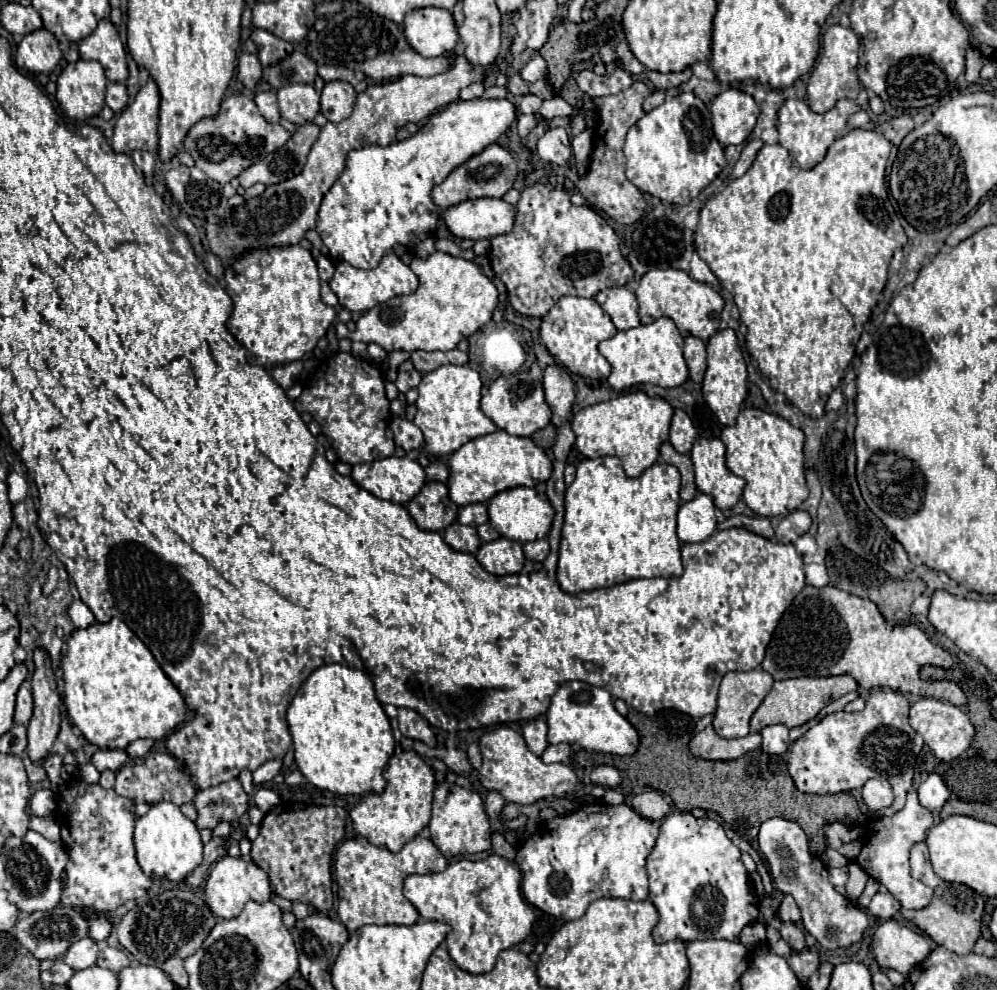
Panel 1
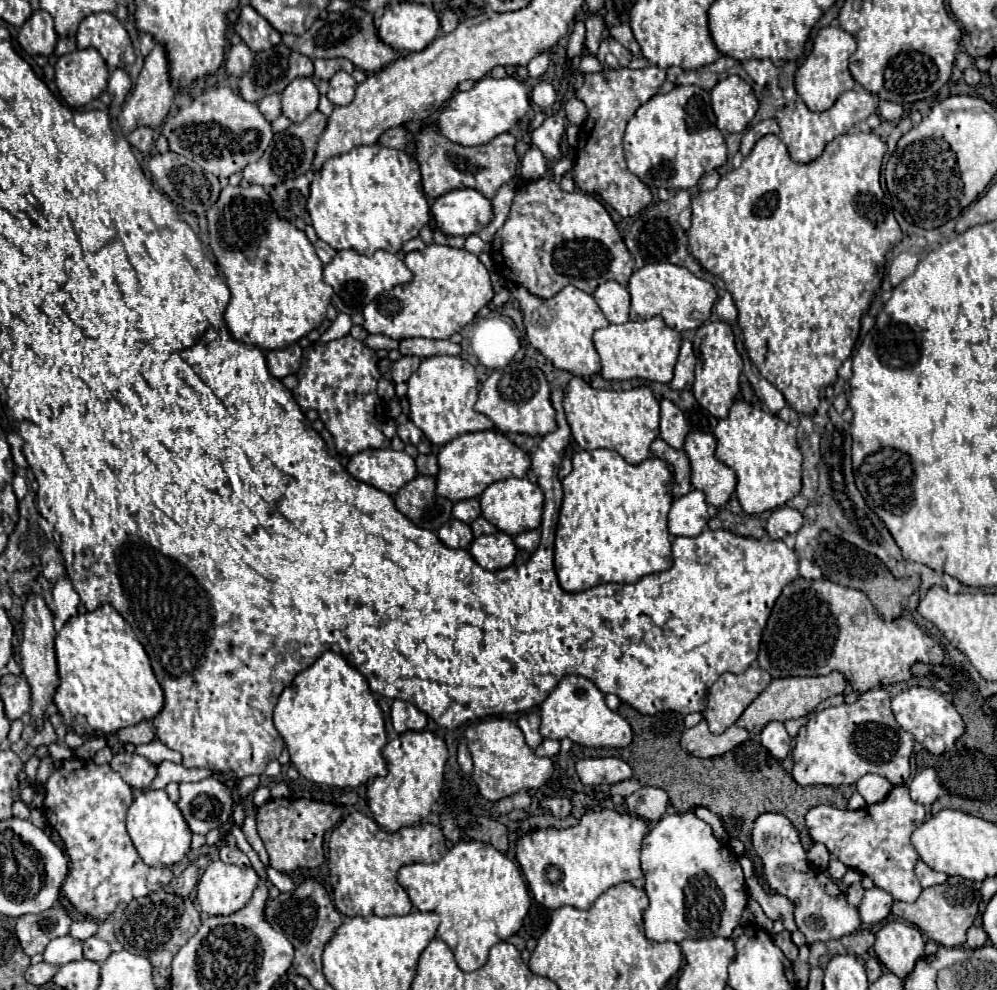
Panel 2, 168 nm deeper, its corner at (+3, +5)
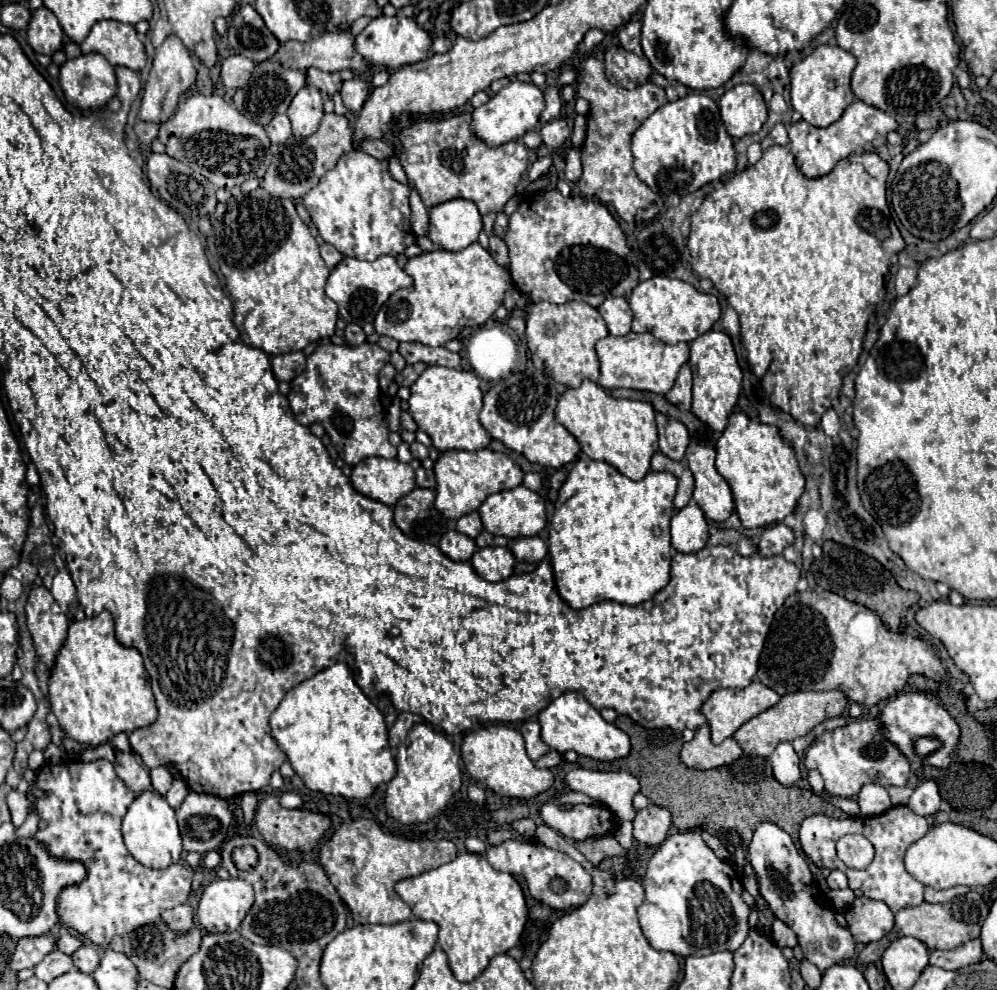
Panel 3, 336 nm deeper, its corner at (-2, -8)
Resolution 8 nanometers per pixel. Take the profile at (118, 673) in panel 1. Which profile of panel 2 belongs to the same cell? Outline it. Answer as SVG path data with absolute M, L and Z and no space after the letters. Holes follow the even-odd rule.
M109 604L71 616L55 638L59 686L53 702L67 728L79 736L115 734L119 728L155 718L163 708L163 690L131 626Z

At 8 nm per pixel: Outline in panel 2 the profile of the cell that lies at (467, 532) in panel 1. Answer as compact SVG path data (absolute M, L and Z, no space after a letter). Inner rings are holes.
M451 518L449 522L445 522L445 524L439 528L437 536L439 536L441 542L443 542L445 546L449 546L449 548L463 548L463 550L467 550L467 548L471 546L471 542L473 542L473 532L471 532L469 524L459 522L459 520L455 520L455 518Z

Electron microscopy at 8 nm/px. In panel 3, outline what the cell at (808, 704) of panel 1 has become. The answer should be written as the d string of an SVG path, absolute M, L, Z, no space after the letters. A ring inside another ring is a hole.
M840 689L834 691L798 691L784 695L774 707L762 711L760 715L752 717L748 723L744 723L736 733L734 739L740 743L740 747L756 757L768 757L768 753L774 751L774 747L780 741L792 741L794 737L810 733L816 725L824 723L830 717L838 717L846 711L848 699Z

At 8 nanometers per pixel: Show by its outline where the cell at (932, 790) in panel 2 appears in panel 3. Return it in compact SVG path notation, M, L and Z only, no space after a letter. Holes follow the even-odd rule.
M924 781L920 783L912 797L908 799L908 807L916 813L916 815L934 815L940 809L940 793L934 781Z

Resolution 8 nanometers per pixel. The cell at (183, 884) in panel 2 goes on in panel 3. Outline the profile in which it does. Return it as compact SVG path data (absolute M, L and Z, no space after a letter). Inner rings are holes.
M182 903L162 913L162 919L176 931L178 935L188 933L194 927L194 907L190 903Z

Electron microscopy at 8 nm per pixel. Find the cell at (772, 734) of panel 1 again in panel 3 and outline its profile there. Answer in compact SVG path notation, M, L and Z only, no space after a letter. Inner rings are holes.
M790 741L778 743L768 759L772 763L774 777L782 785L794 785L800 779L800 757L796 755Z

